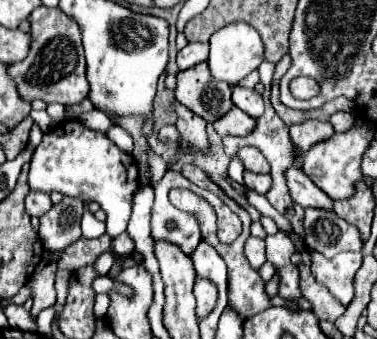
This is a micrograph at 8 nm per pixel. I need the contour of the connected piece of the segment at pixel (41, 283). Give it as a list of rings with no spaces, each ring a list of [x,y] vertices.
[[[53,252],[53,262],[43,268],[39,274],[33,276],[33,280],[29,280],[29,288],[31,288],[31,300],[33,300],[33,318],[37,316],[39,310],[53,306],[55,304],[55,288],[53,288],[53,276],[57,270],[57,258],[59,252]]]

